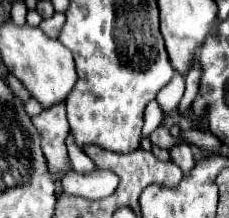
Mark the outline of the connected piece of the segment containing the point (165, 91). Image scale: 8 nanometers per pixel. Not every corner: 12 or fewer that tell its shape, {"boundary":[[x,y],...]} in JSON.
{"boundary":[[177,72],[157,94],[163,112],[175,110],[185,92],[185,76]]}

